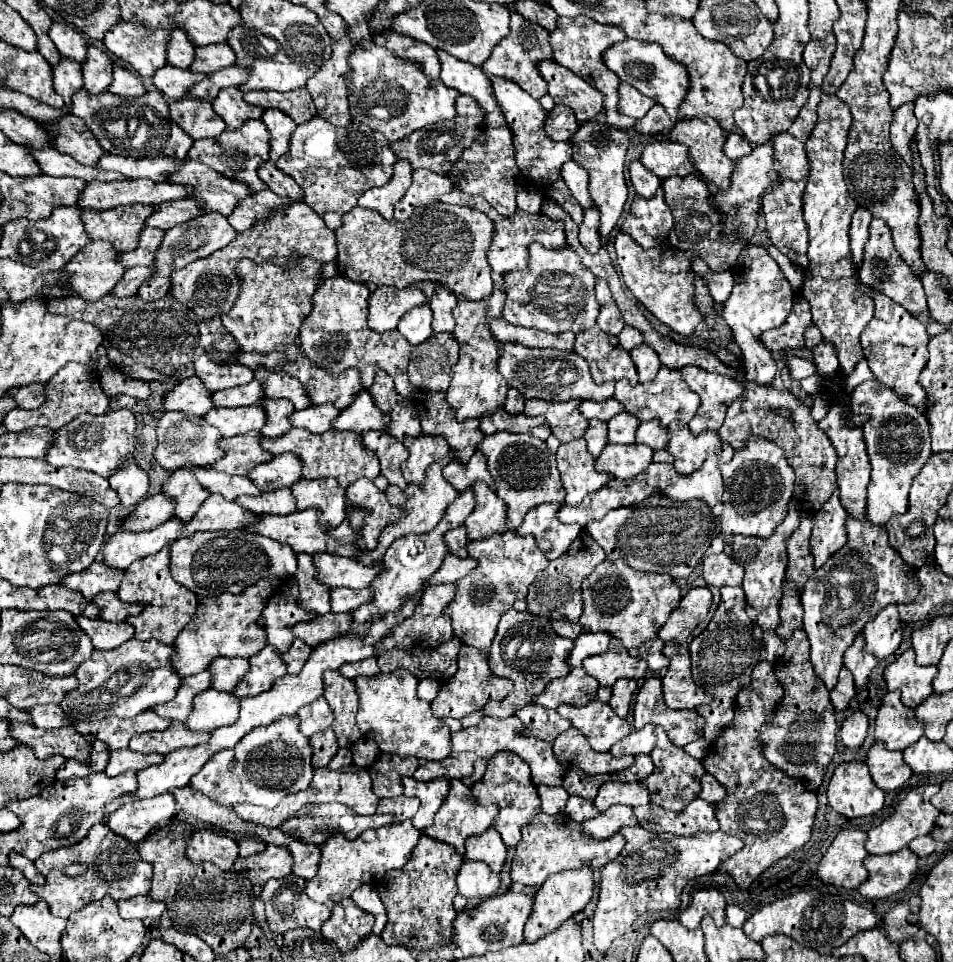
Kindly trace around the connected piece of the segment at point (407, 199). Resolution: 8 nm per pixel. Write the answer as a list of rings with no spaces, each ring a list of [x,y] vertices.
[[[414,170],[412,172],[412,186],[404,194],[404,198],[394,206],[396,220],[408,220],[410,214],[418,206],[428,206],[440,202],[440,196],[452,190],[452,182],[448,176],[430,172],[430,170]]]

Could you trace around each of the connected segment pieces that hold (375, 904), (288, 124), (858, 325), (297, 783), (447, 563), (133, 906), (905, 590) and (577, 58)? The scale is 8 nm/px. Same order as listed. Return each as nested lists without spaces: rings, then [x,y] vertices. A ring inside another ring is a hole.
[[[362,886],[362,888],[356,888],[356,890],[354,890],[352,900],[354,900],[364,912],[370,912],[370,914],[376,918],[374,934],[380,934],[380,932],[384,930],[384,924],[386,924],[386,910],[384,910],[384,906],[382,906],[382,900],[380,900],[378,892],[376,892],[372,886]]]
[[[272,108],[264,112],[262,122],[266,124],[266,128],[270,132],[270,160],[276,162],[282,154],[288,152],[288,140],[290,140],[292,130],[296,128],[296,124],[284,112],[272,110]]]
[[[822,96],[818,104],[818,122],[806,142],[808,156],[808,182],[804,190],[804,220],[808,224],[808,268],[804,270],[804,286],[802,294],[810,302],[812,320],[820,328],[822,338],[828,344],[834,344],[840,362],[840,374],[852,374],[858,360],[862,360],[860,334],[874,314],[874,300],[856,288],[856,274],[850,256],[850,240],[848,228],[852,214],[856,212],[856,204],[852,196],[848,196],[846,182],[842,176],[842,156],[848,140],[852,116],[846,104],[840,104],[836,96]]]
[[[282,716],[282,720],[274,720],[274,724],[268,724],[266,728],[254,728],[254,732],[248,732],[234,748],[212,756],[202,770],[192,776],[188,786],[222,806],[248,802],[276,808],[286,794],[308,788],[314,772],[310,756],[308,738],[298,730],[298,718]]]
[[[448,554],[444,558],[440,570],[434,572],[434,576],[430,578],[430,586],[446,584],[446,582],[456,582],[462,576],[466,576],[474,566],[476,566],[476,560],[472,560],[472,558],[458,558],[454,554]]]
[[[134,896],[128,900],[120,900],[118,908],[120,908],[122,918],[140,918],[146,922],[156,922],[160,914],[164,912],[166,904],[156,902],[150,896]]]
[[[846,518],[846,532],[848,542],[844,548],[840,548],[830,560],[814,570],[814,574],[808,578],[808,582],[802,588],[802,606],[804,606],[804,632],[810,640],[810,662],[814,666],[816,676],[824,682],[828,690],[834,688],[838,680],[838,668],[842,668],[842,654],[852,644],[854,636],[864,628],[866,622],[870,622],[882,608],[888,604],[898,602],[910,602],[914,596],[918,596],[918,580],[914,580],[914,568],[904,564],[904,560],[894,552],[894,548],[888,544],[888,534],[882,524],[872,524],[868,518]]]
[[[576,16],[574,18],[558,18],[558,26],[554,32],[550,32],[550,46],[552,46],[552,56],[554,60],[572,70],[574,74],[578,74],[580,78],[584,78],[588,84],[594,84],[594,88],[598,88],[604,94],[604,110],[606,110],[606,120],[608,124],[620,130],[630,130],[634,126],[636,120],[628,116],[620,116],[616,106],[618,106],[618,76],[614,76],[614,72],[610,72],[604,64],[602,64],[602,52],[606,50],[606,46],[624,40],[626,34],[618,28],[618,26],[610,26],[610,24],[598,24],[590,18],[584,16]]]

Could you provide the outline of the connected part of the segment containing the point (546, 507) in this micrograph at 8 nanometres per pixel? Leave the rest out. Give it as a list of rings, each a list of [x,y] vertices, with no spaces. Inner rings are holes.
[[[540,504],[538,508],[532,508],[516,530],[518,536],[532,534],[548,560],[560,558],[582,530],[578,524],[562,524],[556,518],[558,508],[560,504]]]

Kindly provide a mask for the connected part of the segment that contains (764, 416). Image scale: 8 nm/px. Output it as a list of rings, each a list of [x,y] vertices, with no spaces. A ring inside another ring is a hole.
[[[742,366],[736,368],[734,380],[742,384],[744,394],[730,404],[726,412],[726,420],[722,428],[718,430],[720,438],[726,440],[734,450],[742,448],[742,442],[746,442],[746,436],[750,434],[764,436],[776,442],[780,448],[786,450],[786,458],[790,458],[790,464],[796,472],[794,498],[798,498],[798,502],[812,502],[816,510],[820,504],[824,504],[830,498],[830,494],[838,486],[836,474],[834,474],[834,464],[838,460],[834,444],[830,442],[826,432],[822,432],[818,422],[812,418],[810,408],[806,408],[802,400],[794,396],[792,392],[776,390],[774,386],[762,386],[762,384],[748,380]],[[778,410],[788,410],[790,418],[784,418]]]

